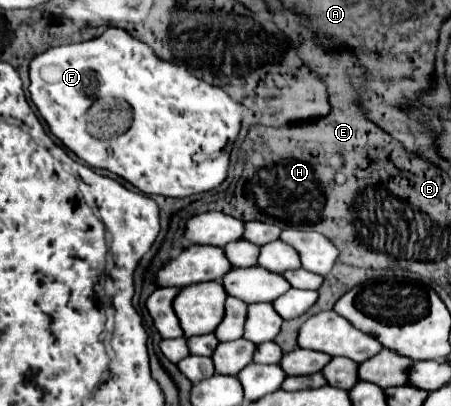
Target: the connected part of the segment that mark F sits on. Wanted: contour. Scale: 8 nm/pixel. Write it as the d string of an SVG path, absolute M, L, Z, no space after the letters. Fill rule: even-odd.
M109 27L101 37L95 37L95 39L89 39L89 41L83 41L83 43L73 43L73 45L61 45L61 47L51 47L51 49L47 49L45 53L41 53L41 55L37 55L33 61L31 61L31 65L29 65L29 77L31 77L31 85L29 85L29 93L31 93L31 101L37 105L37 109L39 109L39 113L41 113L41 117L49 123L49 129L51 129L51 133L55 135L55 137L59 137L71 151L75 151L77 153L77 157L79 159L83 159L83 161L87 161L91 167L95 167L95 169L107 169L107 171L111 171L111 173L115 173L115 175L119 175L119 177L123 177L125 181L129 181L131 185L135 185L139 191L143 191L143 193L147 193L147 195L165 195L165 197L189 197L189 195L197 195L197 193L205 193L205 191L211 191L211 189L215 189L215 187L219 187L225 179L227 179L227 173L229 173L229 157L231 157L231 151L229 151L229 147L233 149L233 143L237 141L237 137L239 137L239 131L241 131L241 119L243 119L243 115L245 115L245 107L243 105L239 105L237 103L237 99L233 99L233 97L229 97L229 93L225 93L221 87L215 87L215 85L209 85L209 83L205 83L205 81L201 81L201 79L197 79L197 77L191 77L191 73L185 69L185 65L177 65L177 63L173 63L173 61L165 61L165 59L161 59L161 57L157 57L157 53L153 53L153 49L147 45L147 43L143 43L143 41L139 41L139 39L135 39L135 37L131 37L131 33L129 31L125 31L125 29L119 29L119 27ZM125 107L127 107L127 111L129 111L129 129L123 133L123 135L117 135L117 137L111 137L111 139L97 139L97 137L93 137L93 135L89 135L89 133L93 133L93 129L99 129L101 131L101 135L109 135L109 123L115 123L115 113L117 115L125 115Z

